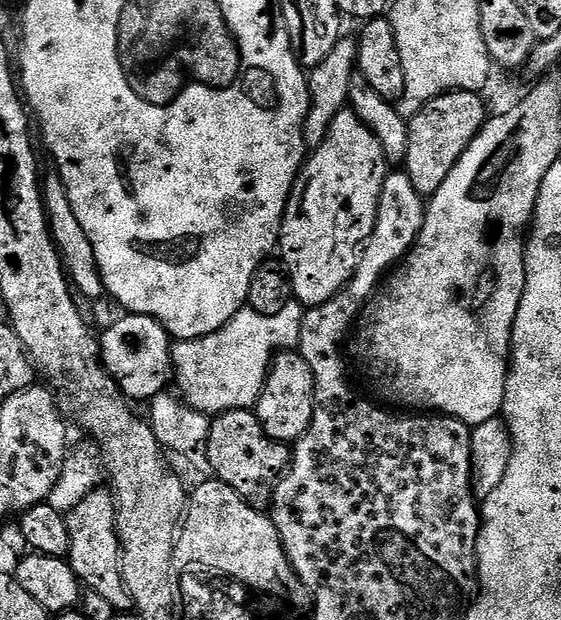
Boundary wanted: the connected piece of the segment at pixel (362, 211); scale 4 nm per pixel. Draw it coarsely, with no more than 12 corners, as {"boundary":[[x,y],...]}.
{"boundary":[[351,110],[307,157],[278,256],[305,309],[360,267],[390,165]]}

